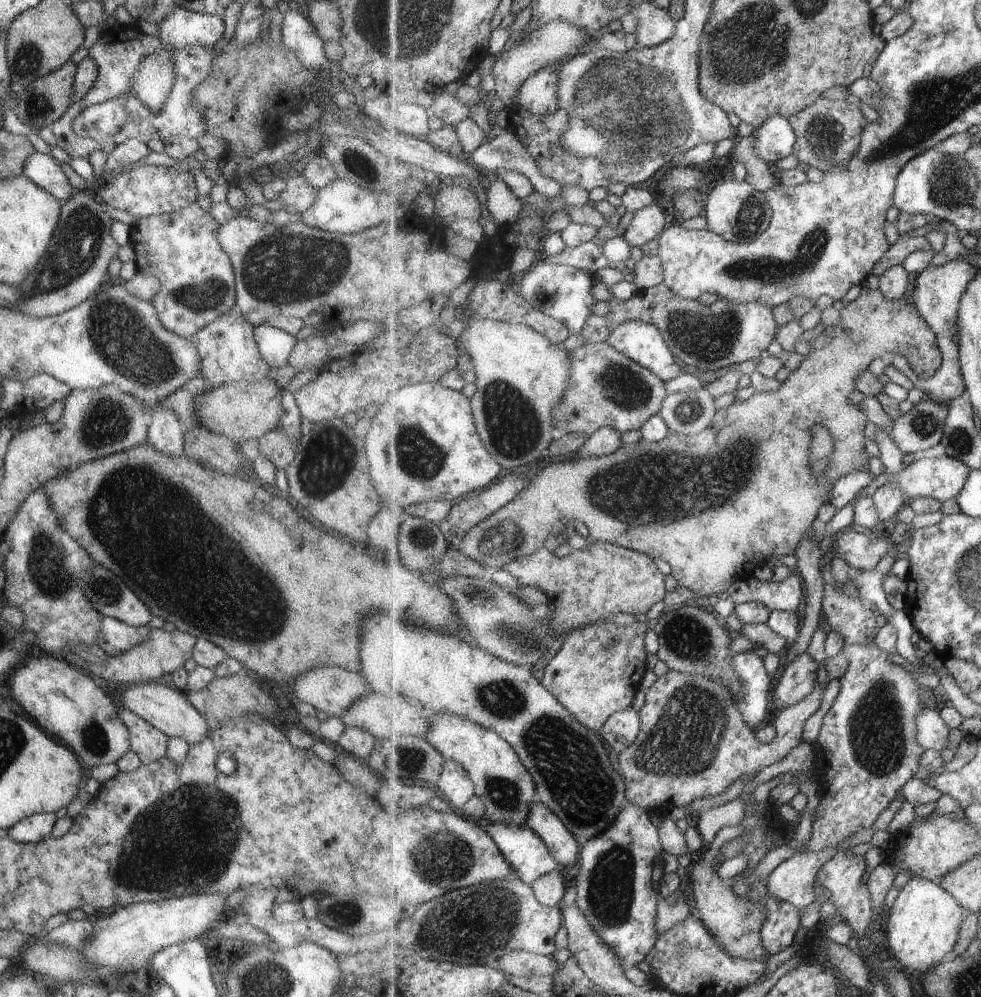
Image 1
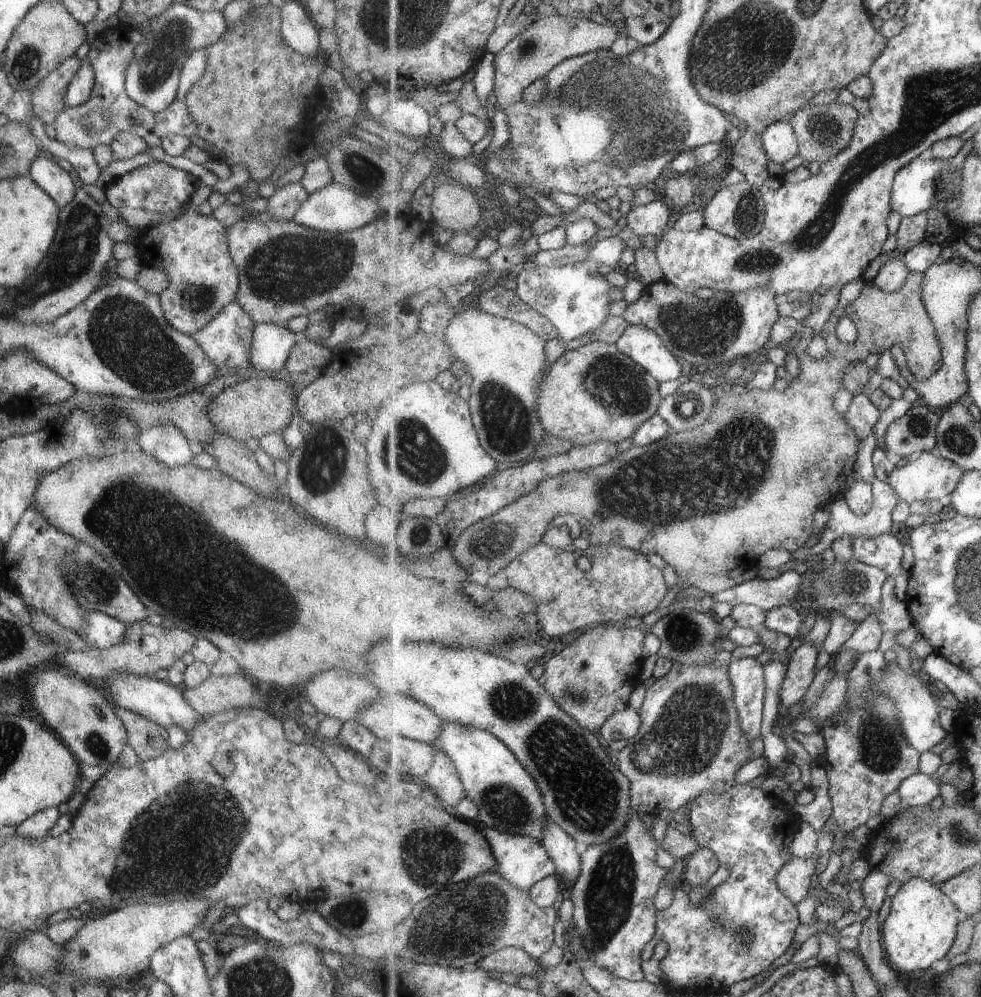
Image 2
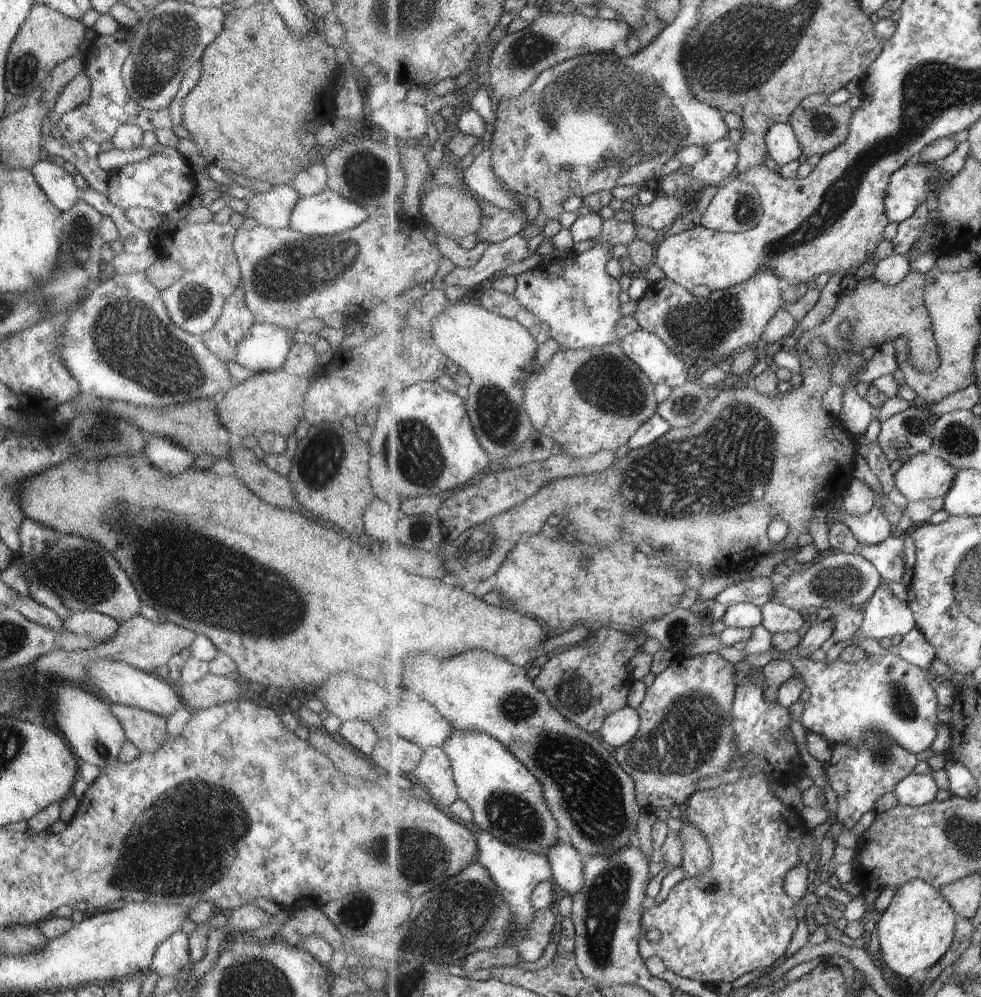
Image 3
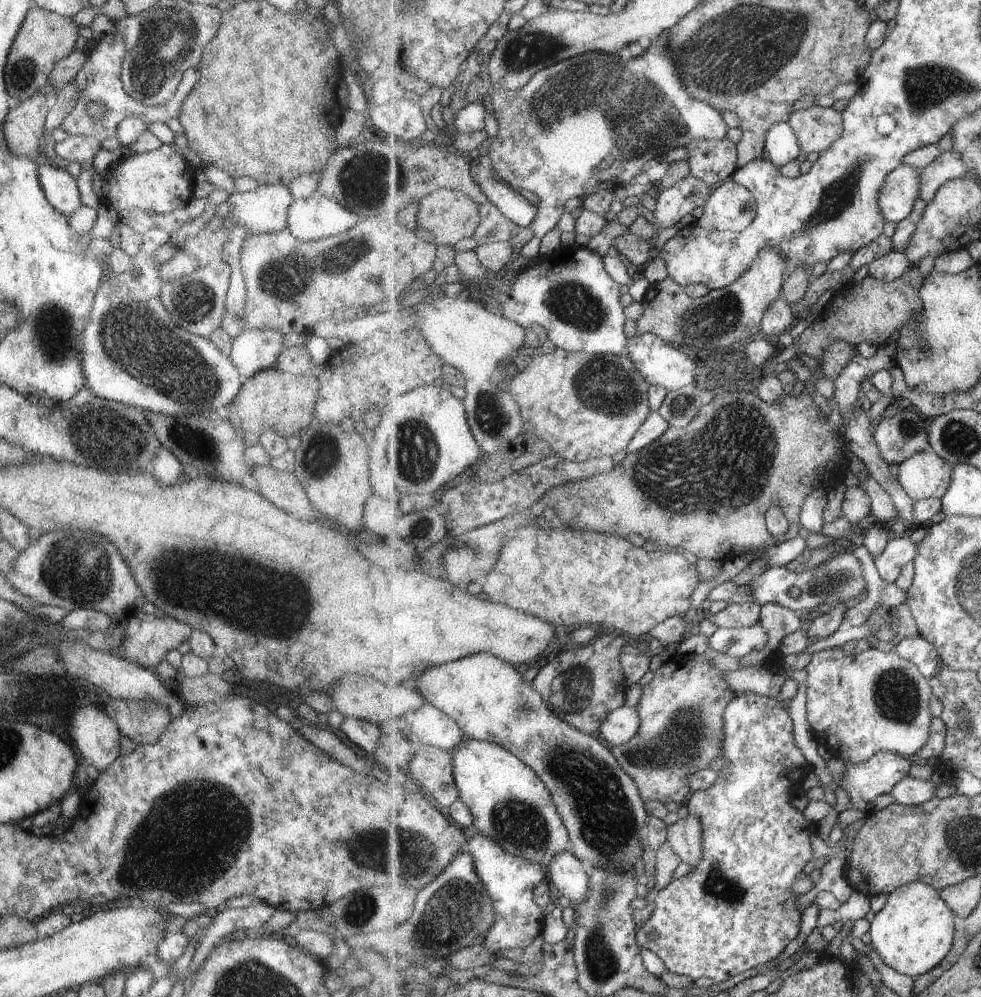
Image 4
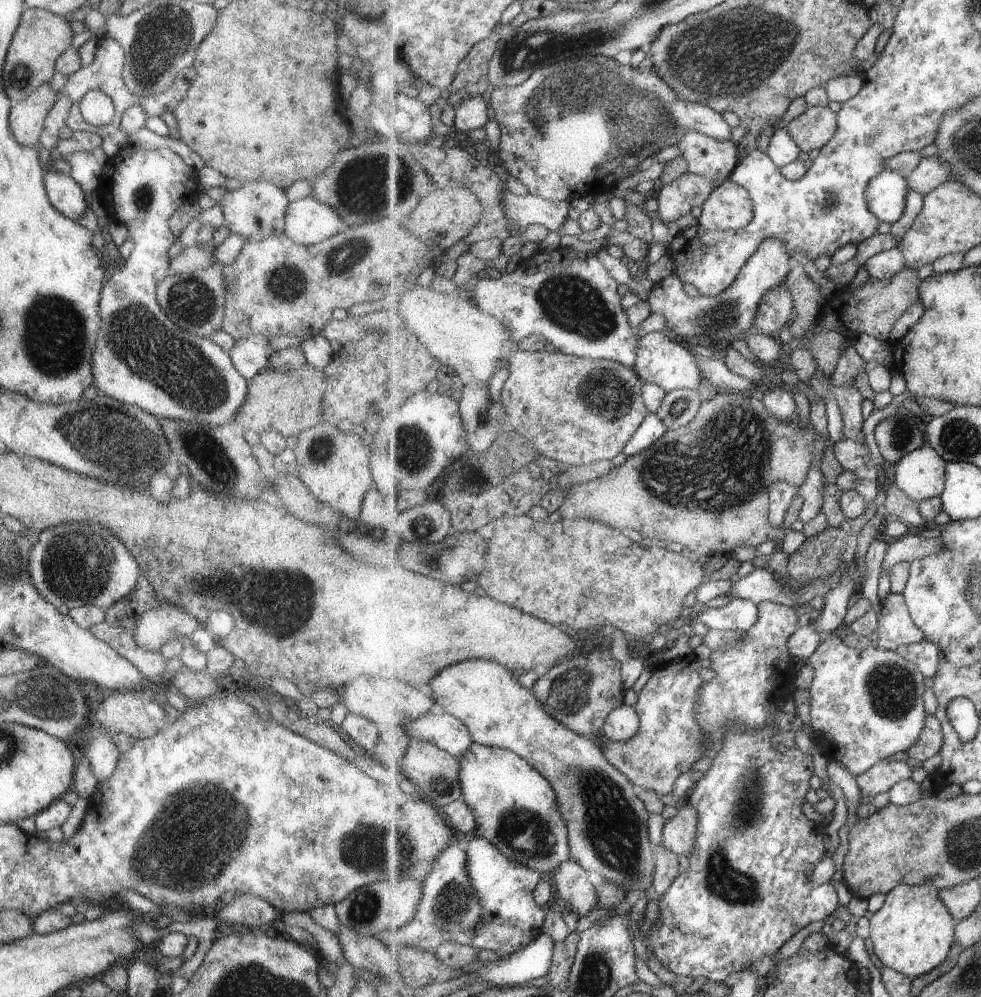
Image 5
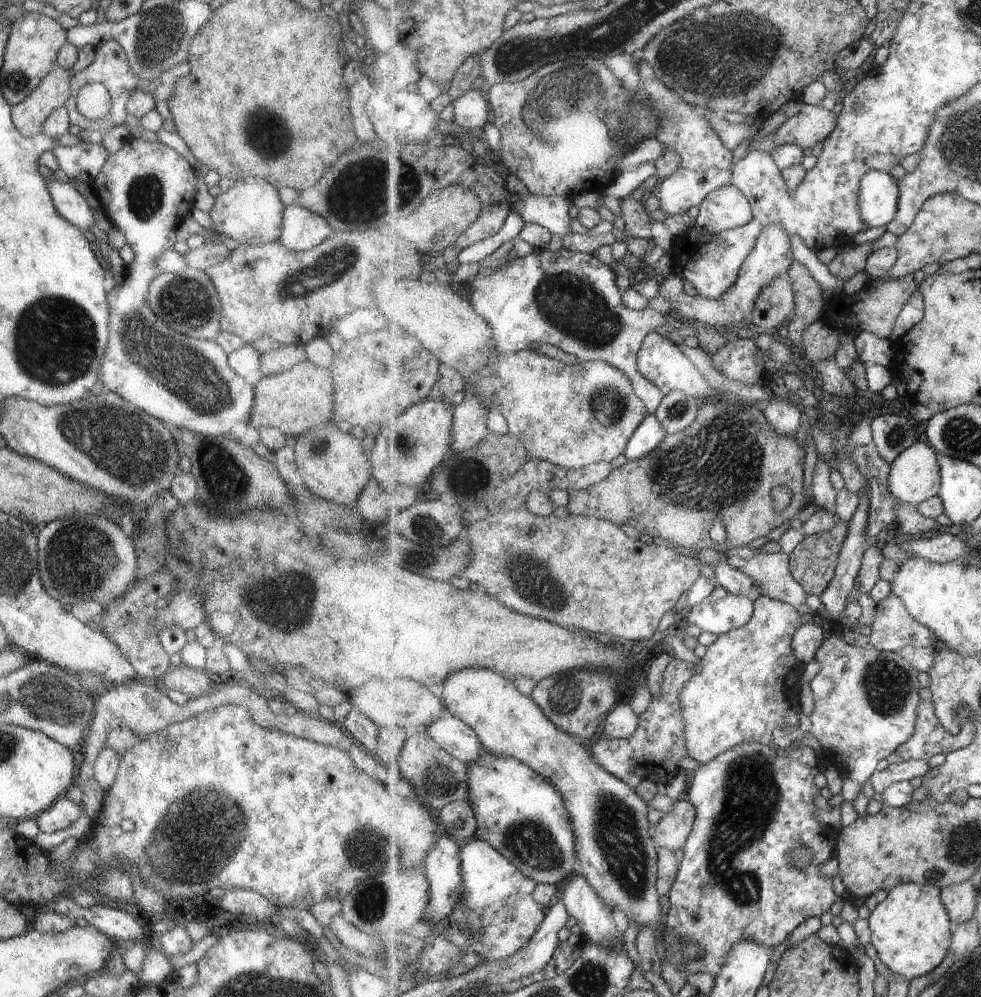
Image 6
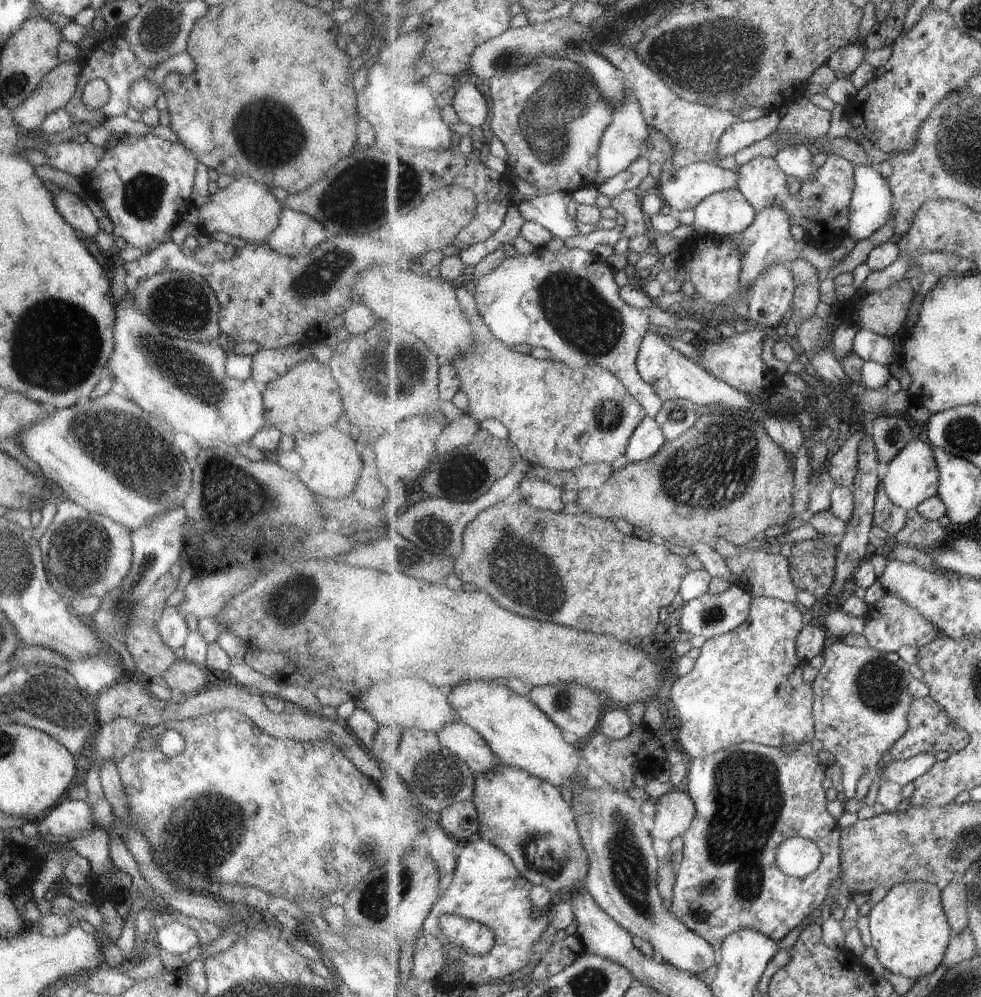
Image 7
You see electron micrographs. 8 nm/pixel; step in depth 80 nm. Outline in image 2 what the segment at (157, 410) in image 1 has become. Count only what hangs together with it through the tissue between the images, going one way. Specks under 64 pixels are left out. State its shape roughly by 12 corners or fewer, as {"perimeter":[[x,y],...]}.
{"perimeter":[[171,423],[139,432],[135,447],[168,467],[196,451]]}

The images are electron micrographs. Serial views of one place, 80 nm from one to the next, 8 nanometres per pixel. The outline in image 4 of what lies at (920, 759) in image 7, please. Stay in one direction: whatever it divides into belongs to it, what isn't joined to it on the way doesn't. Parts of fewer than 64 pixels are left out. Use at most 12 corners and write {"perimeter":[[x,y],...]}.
{"perimeter":[[879,751],[845,763],[839,786],[850,808],[871,812],[875,798],[909,776],[905,755]]}

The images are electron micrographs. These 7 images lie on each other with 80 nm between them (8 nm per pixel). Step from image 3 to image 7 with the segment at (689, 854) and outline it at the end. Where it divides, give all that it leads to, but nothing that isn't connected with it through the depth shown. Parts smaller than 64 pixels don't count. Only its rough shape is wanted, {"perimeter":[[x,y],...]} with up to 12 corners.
{"perimeter":[[683,784],[661,796],[651,831],[671,842],[696,819]]}

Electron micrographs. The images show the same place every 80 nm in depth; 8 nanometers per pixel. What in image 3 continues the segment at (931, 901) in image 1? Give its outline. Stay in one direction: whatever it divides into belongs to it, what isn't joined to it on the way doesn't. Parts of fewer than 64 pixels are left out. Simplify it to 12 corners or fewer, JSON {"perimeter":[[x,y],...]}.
{"perimeter":[[905,883],[874,929],[904,979],[948,954],[959,914],[935,885]]}

